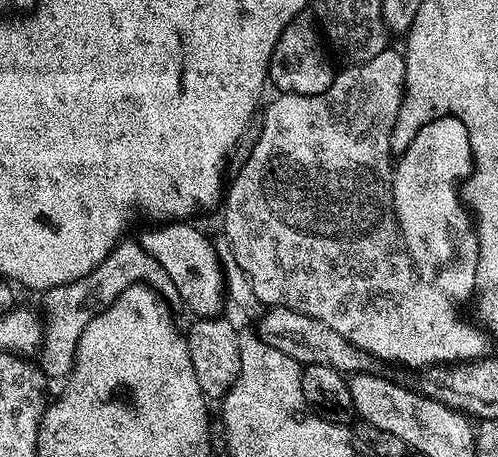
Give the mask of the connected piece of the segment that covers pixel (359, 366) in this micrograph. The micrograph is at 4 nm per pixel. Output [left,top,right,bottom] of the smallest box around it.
[257,306,373,374]

